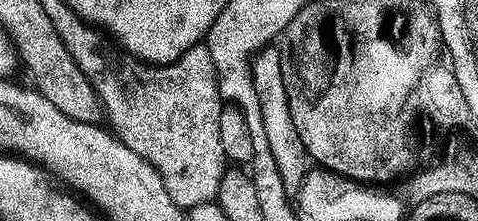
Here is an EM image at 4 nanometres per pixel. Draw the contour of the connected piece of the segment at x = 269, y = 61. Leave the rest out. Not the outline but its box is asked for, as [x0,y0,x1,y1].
[250,46,312,198]

